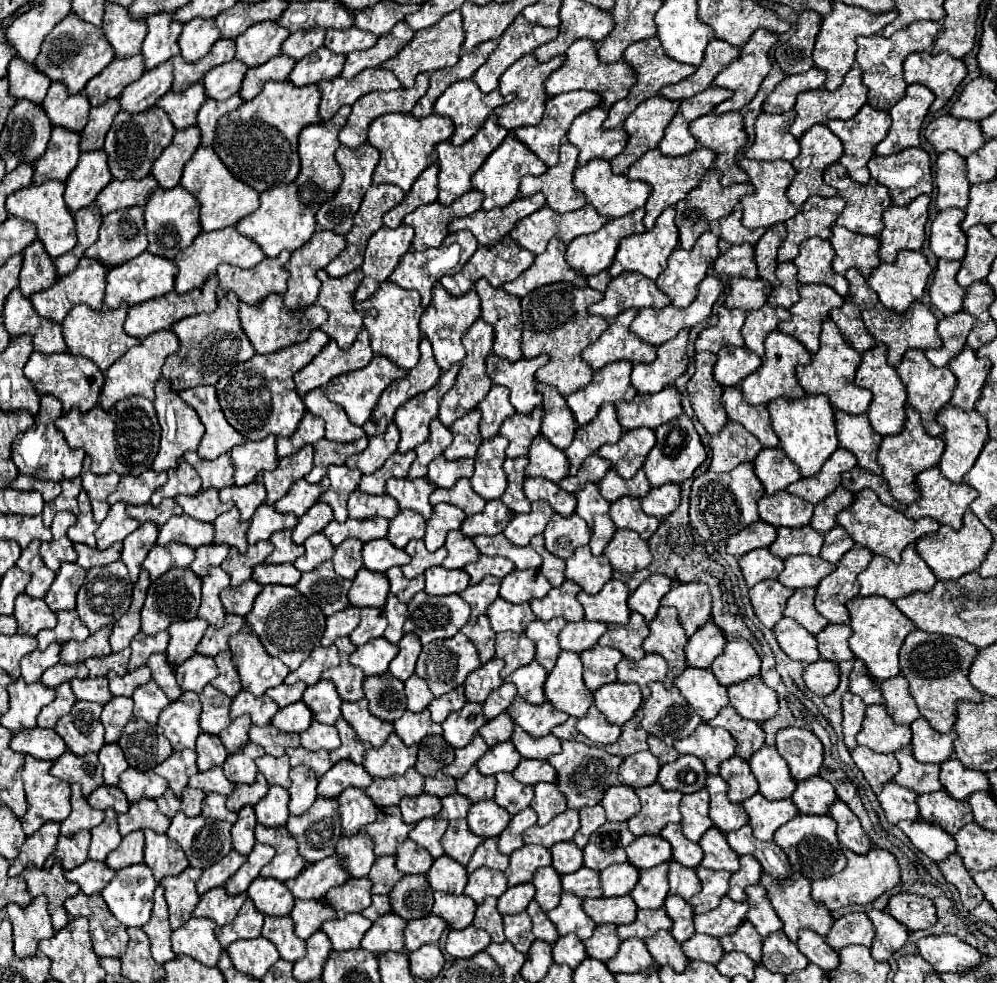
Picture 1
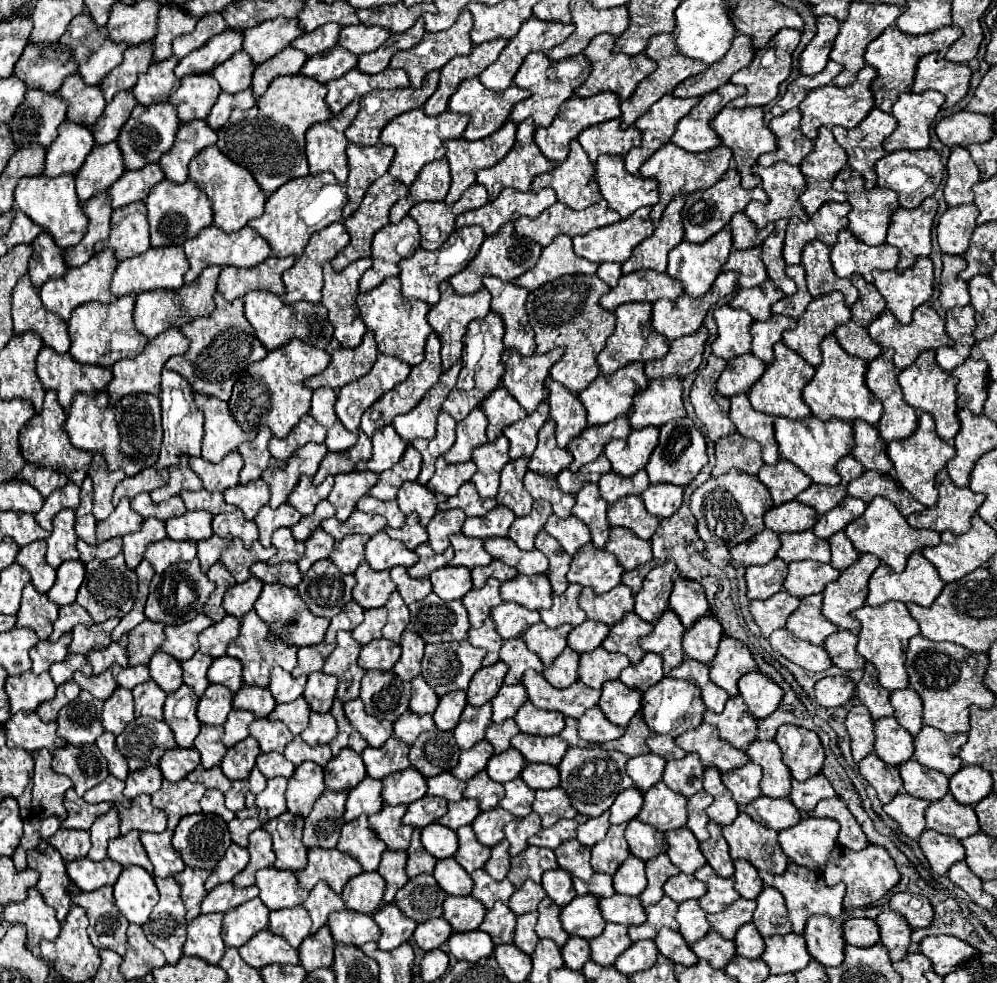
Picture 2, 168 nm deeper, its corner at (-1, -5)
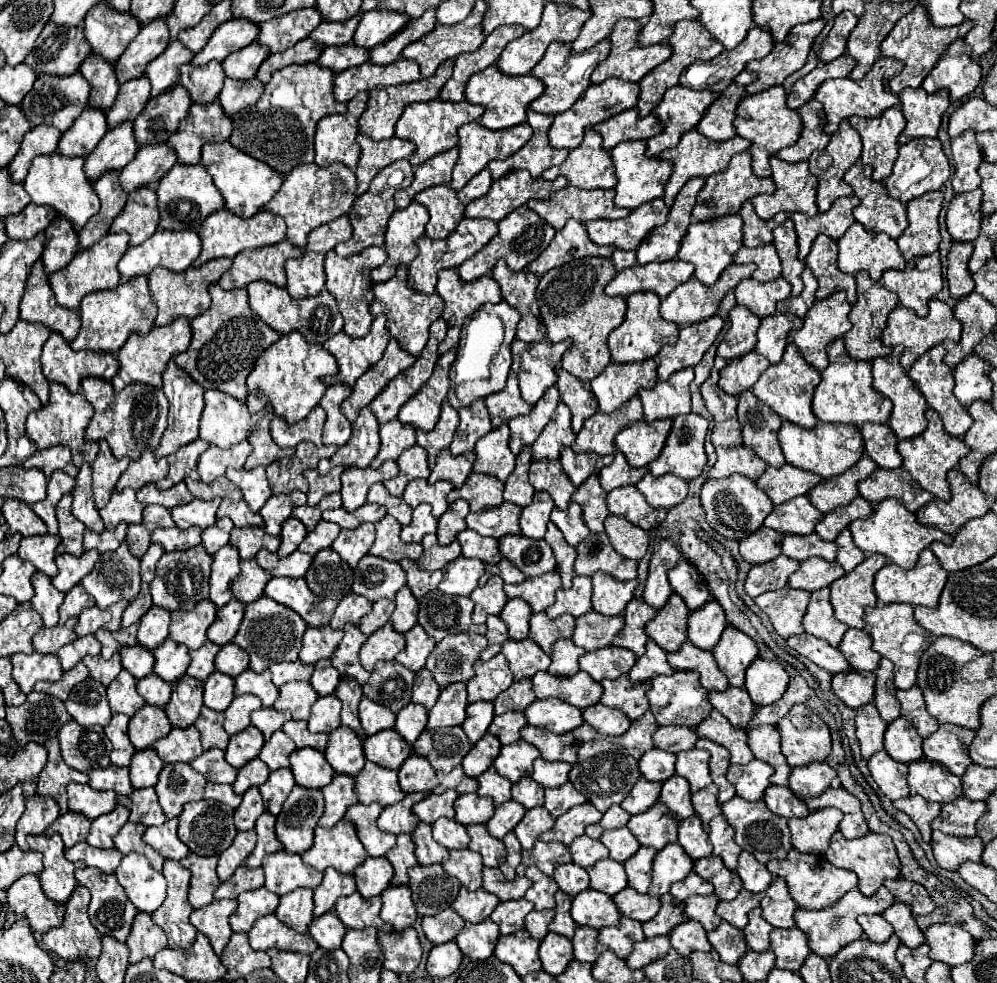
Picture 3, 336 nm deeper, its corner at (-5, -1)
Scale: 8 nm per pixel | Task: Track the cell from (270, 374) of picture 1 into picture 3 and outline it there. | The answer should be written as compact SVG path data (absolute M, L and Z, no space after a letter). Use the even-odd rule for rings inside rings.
M300 332L284 334L278 342L264 350L252 374L248 376L248 410L260 412L266 404L270 404L274 414L284 418L288 424L296 424L306 414L310 414L324 396L326 384L322 382L322 378L336 372L336 358L330 352L326 352L320 344L308 344Z

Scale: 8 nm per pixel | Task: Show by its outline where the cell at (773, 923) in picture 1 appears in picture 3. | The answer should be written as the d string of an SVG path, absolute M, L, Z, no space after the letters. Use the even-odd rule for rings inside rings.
M774 878L774 882L768 886L762 898L762 916L774 926L774 928L794 928L794 910L796 902L790 896L786 888L786 880Z

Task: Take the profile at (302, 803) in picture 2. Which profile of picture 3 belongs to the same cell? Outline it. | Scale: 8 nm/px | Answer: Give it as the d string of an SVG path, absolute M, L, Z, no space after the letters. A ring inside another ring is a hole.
M300 748L290 754L290 768L294 772L296 784L306 788L324 788L334 778L334 768L330 768L324 752L316 748Z

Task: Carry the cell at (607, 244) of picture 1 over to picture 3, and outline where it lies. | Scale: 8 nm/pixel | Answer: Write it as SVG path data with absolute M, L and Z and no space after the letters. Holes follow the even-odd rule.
M656 198L638 206L630 212L630 216L620 220L588 220L586 230L590 238L600 246L612 244L620 250L636 250L648 232L666 222L668 212L670 208L664 204L664 200Z

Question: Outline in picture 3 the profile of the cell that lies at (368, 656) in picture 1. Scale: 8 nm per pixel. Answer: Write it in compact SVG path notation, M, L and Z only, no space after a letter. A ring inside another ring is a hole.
M392 624L378 628L374 634L368 636L364 646L360 648L360 664L372 672L374 664L380 660L394 660L398 652L404 648L404 634L394 632Z

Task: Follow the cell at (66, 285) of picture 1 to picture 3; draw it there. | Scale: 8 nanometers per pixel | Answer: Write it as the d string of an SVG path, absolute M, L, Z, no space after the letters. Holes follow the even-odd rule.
M116 232L116 234L106 234L102 240L98 240L98 244L92 244L86 250L76 252L76 256L68 262L66 268L50 274L50 286L56 294L56 300L60 306L66 306L70 310L78 310L80 308L80 300L96 290L110 290L116 288L122 280L120 272L118 272L118 262L124 256L124 252L128 250L128 240L130 236L126 236L126 232Z

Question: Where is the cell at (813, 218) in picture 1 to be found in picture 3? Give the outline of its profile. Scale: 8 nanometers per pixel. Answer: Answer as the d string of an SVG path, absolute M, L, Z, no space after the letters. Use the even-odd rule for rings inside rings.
M856 196L838 198L838 200L834 200L834 204L830 206L828 212L822 212L816 218L806 218L806 222L802 222L802 212L794 212L792 222L796 226L798 248L800 248L798 258L804 260L808 256L814 234L826 234L826 236L838 240L854 224L852 210L858 204L860 204L860 200ZM804 238L808 238L810 242L804 242Z

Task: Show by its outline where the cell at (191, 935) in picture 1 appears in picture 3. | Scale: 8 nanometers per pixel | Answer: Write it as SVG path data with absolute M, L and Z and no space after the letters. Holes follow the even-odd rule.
M212 900L206 908L198 908L190 914L190 922L198 932L208 936L216 954L224 950L232 936L228 918L234 914L236 906L236 900Z

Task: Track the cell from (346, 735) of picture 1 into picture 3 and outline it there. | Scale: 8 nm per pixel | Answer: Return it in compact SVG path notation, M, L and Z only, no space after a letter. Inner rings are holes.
M342 678L336 692L334 692L340 702L342 702L342 724L352 728L354 732L360 734L360 738L366 738L360 720L358 720L358 702L362 698L362 688L358 684L358 680L350 680L350 678Z

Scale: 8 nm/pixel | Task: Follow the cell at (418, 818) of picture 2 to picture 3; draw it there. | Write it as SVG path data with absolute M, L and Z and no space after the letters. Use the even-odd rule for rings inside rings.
M446 790L442 794L430 794L428 798L424 798L422 802L414 804L414 814L422 820L422 822L434 822L442 816L446 818L454 818L452 814L452 806L454 806L454 800L458 798L458 792L454 790Z

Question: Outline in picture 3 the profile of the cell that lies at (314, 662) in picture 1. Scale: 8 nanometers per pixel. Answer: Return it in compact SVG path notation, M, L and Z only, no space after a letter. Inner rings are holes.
M330 626L322 628L306 628L302 638L300 660L304 664L316 664L322 658L330 658L342 640L342 630L334 630Z

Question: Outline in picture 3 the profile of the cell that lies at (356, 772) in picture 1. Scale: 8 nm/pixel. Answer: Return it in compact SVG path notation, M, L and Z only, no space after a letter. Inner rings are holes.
M336 728L330 734L330 744L326 746L326 760L338 774L356 776L364 768L364 750L362 740L350 732L350 728Z

